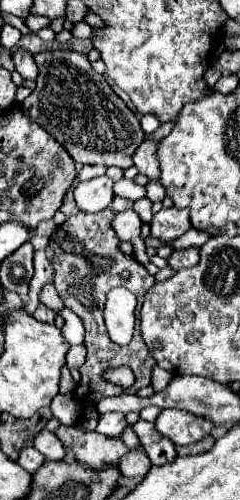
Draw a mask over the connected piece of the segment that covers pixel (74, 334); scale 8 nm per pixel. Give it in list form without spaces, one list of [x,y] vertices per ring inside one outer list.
[[[62,308],[60,316],[64,318],[64,326],[62,326],[62,336],[68,344],[82,344],[84,342],[84,324],[82,320],[72,314],[72,310]]]

